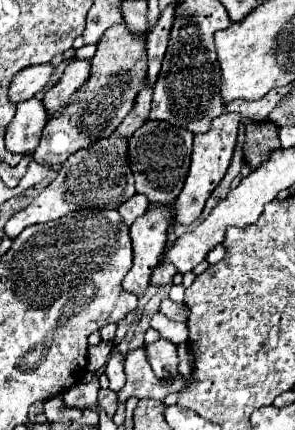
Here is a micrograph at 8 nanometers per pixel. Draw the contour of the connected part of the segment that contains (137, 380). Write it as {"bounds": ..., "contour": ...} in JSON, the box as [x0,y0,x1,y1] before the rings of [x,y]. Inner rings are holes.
{"bounds":[117,348,185,404],"contour":[[[137,348],[125,358],[125,386],[117,392],[117,402],[123,404],[127,398],[153,398],[165,400],[169,394],[179,392],[185,386],[183,376],[173,376],[171,380],[161,380],[153,374],[143,348]]]}

